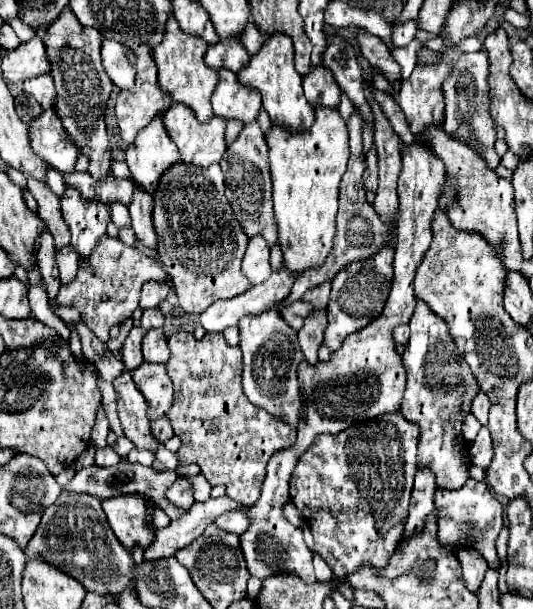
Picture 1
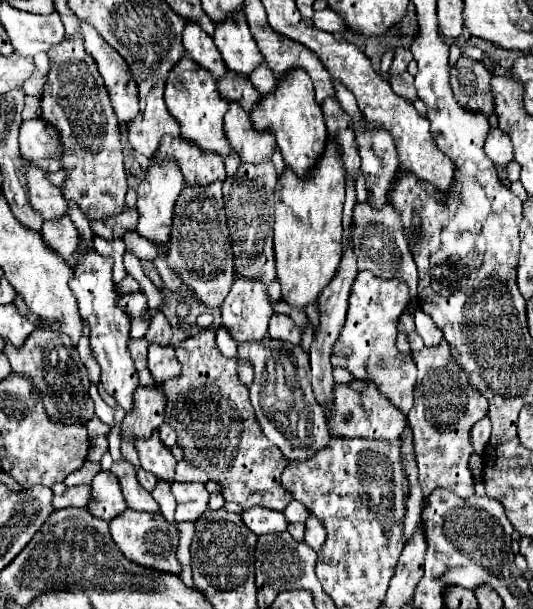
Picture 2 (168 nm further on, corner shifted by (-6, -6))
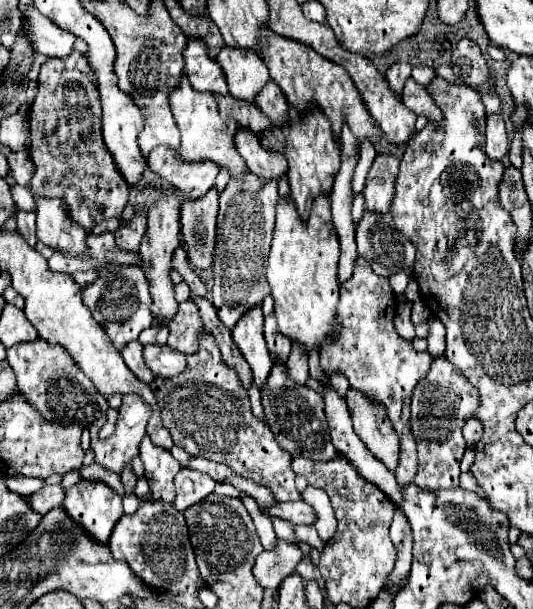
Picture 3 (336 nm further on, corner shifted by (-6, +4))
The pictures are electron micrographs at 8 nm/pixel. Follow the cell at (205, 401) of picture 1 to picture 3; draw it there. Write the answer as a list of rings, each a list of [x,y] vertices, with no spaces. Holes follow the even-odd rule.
[[[202,333],[198,351],[188,357],[192,359],[182,375],[156,379],[150,385],[162,411],[162,423],[170,431],[174,443],[184,447],[192,457],[224,463],[232,467],[236,475],[268,487],[276,501],[302,499],[294,485],[296,475],[290,469],[292,457],[278,447],[266,421],[252,413],[248,389],[242,387],[236,371],[222,361],[212,333]]]

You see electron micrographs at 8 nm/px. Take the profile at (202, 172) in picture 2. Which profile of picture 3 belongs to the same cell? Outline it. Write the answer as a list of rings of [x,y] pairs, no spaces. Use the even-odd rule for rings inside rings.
[[[166,145],[152,149],[148,155],[148,167],[176,187],[182,197],[198,199],[214,185],[218,169],[212,161],[182,161],[178,153],[172,153]]]

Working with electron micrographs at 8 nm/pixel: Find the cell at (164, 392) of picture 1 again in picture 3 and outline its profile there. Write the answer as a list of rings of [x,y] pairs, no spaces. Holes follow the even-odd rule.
[[[128,393],[122,399],[122,407],[118,411],[118,421],[116,421],[116,429],[108,439],[100,439],[98,433],[104,427],[102,419],[96,419],[90,425],[90,437],[92,437],[92,449],[96,453],[96,463],[120,473],[124,465],[128,465],[136,455],[138,455],[138,445],[142,441],[142,437],[146,435],[146,425],[148,419],[152,415],[152,409],[148,409],[148,405],[144,405],[144,401],[140,401],[140,397],[136,397],[136,393]]]

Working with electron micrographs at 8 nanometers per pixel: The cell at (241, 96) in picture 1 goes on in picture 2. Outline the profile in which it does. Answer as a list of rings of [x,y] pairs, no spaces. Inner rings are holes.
[[[230,103],[230,109],[224,117],[224,131],[226,131],[226,137],[232,143],[234,151],[240,155],[240,159],[244,163],[258,165],[262,161],[270,159],[276,149],[272,135],[260,135],[260,133],[252,131],[250,117],[246,115],[246,111],[240,111],[240,107],[236,107],[236,103]]]

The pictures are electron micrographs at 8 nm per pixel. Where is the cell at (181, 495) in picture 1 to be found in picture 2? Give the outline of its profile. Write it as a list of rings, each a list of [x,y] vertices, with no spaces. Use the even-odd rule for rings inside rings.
[[[174,483],[172,493],[176,497],[176,521],[196,521],[206,511],[210,493],[202,483]]]

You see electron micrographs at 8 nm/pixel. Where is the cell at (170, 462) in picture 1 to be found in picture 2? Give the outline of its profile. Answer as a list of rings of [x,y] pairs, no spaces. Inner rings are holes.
[[[180,461],[178,465],[176,465],[176,481],[198,481],[198,483],[208,483],[208,475],[202,471],[202,469],[198,469],[198,467],[194,467],[194,465],[190,465],[190,463],[186,463],[186,461]]]

